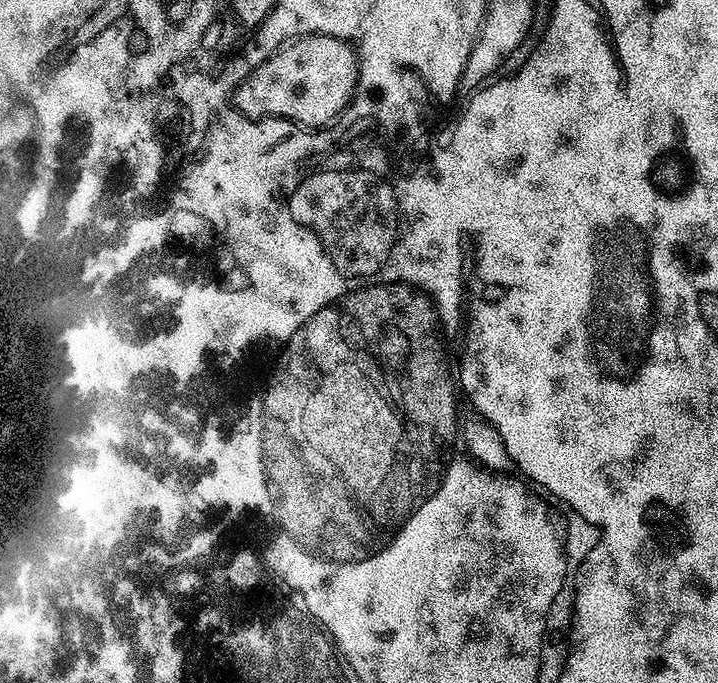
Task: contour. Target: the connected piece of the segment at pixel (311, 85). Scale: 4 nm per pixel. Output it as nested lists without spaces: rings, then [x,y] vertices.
[[[314,32],[310,36],[298,36],[280,45],[273,56],[263,60],[247,78],[235,85],[230,100],[233,105],[236,103],[235,111],[239,115],[247,116],[253,122],[264,122],[267,116],[273,116],[276,122],[291,122],[309,130],[319,130],[331,124],[348,107],[359,80],[360,57],[357,49],[349,41],[337,36]]]

